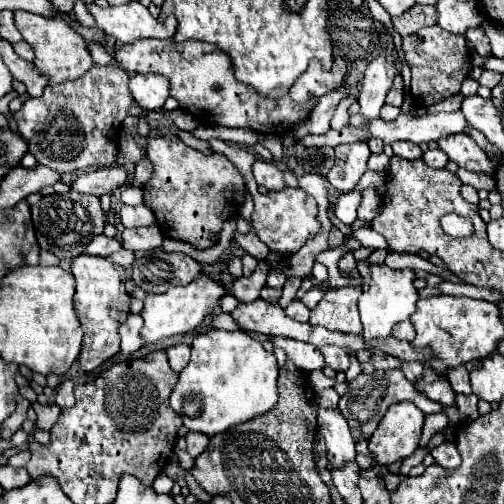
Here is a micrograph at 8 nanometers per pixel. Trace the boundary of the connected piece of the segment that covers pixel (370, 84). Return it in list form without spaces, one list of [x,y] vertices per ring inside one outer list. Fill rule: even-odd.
[[[384,53],[368,63],[368,69],[366,69],[364,79],[362,79],[362,89],[358,95],[360,115],[366,117],[368,121],[380,117],[384,97],[392,87],[392,79],[396,77],[394,71],[396,71],[394,59],[386,57]]]

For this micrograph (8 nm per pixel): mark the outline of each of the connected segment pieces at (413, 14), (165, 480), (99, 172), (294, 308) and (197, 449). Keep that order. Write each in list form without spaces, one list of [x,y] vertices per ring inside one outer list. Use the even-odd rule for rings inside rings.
[[[416,5],[400,17],[392,17],[392,25],[402,37],[412,35],[418,29],[430,27],[434,23],[436,23],[436,9],[432,5]]]
[[[162,473],[160,477],[154,479],[154,485],[152,487],[154,487],[156,493],[170,493],[172,485],[174,485],[174,481],[170,477],[166,477],[166,473]]]
[[[100,167],[92,171],[80,173],[72,183],[70,189],[78,193],[88,193],[88,195],[104,195],[112,193],[116,187],[120,187],[128,179],[124,167]]]
[[[296,299],[290,301],[290,305],[284,311],[294,321],[308,321],[308,315],[310,315],[310,309],[302,301],[296,301]]]
[[[188,433],[186,435],[186,451],[196,459],[206,447],[208,447],[208,437],[206,435],[200,435],[200,433]]]

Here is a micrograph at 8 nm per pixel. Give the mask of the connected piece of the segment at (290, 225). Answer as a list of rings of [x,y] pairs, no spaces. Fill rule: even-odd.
[[[211,139],[209,142],[212,150],[215,153],[222,153],[238,167],[239,171],[242,173],[244,180],[247,184],[248,191],[250,192],[252,199],[254,201],[254,213],[252,213],[252,223],[254,223],[254,229],[256,229],[256,235],[270,247],[270,249],[274,249],[274,251],[280,251],[280,253],[296,253],[302,245],[304,245],[304,241],[308,239],[308,237],[312,237],[312,235],[316,235],[318,231],[320,231],[320,223],[316,221],[316,201],[306,193],[306,191],[302,191],[302,189],[292,189],[292,187],[286,187],[284,191],[272,191],[272,193],[266,193],[266,195],[262,195],[262,193],[258,192],[258,185],[255,182],[252,165],[255,162],[255,158],[252,154],[244,151],[243,149],[239,149],[237,147],[229,146],[226,142],[219,139]]]

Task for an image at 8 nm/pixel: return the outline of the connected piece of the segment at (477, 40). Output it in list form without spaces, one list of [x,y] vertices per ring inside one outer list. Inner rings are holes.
[[[472,27],[466,31],[466,39],[474,45],[476,53],[480,55],[488,55],[490,53],[490,43],[488,43],[488,37],[484,35],[484,29],[482,27]]]

